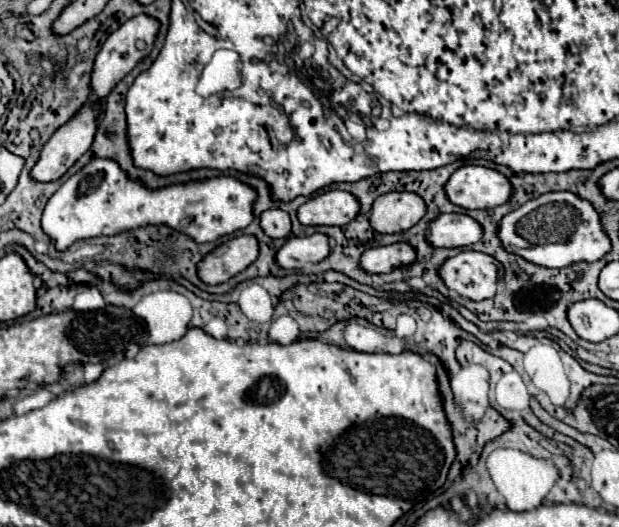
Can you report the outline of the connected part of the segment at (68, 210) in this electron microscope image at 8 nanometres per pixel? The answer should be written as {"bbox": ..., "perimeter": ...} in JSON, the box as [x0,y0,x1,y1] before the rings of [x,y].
{"bbox":[42,160,254,250],"perimeter":[[[92,160],[52,194],[42,212],[42,230],[50,236],[56,250],[68,250],[78,240],[116,236],[120,232],[160,224],[178,232],[186,230],[186,236],[194,242],[214,242],[236,230],[244,230],[252,222],[252,202],[254,190],[232,176],[148,190],[140,182],[128,180],[126,172],[112,160]]]}

